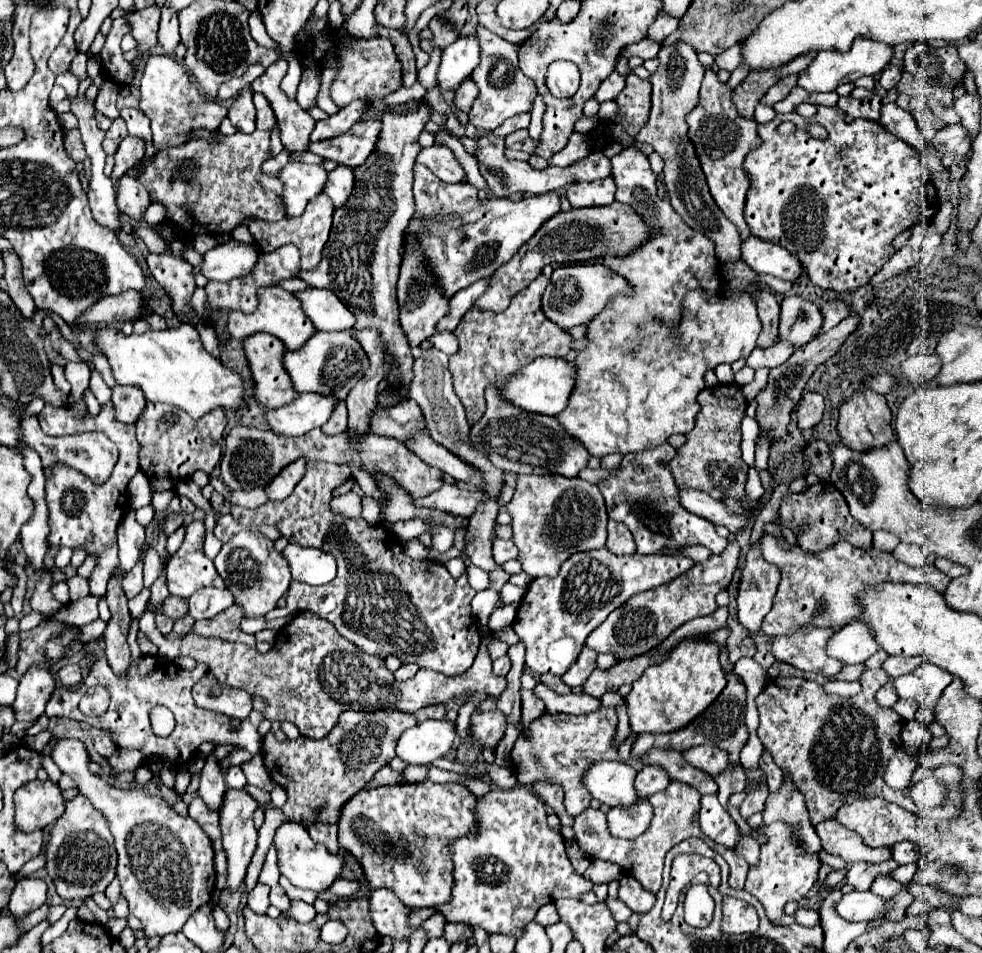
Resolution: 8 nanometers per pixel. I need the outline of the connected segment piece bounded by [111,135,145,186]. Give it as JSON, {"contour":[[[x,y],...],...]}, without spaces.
{"contour":[[[130,135],[119,144],[119,148],[115,152],[115,168],[111,174],[111,180],[115,186],[117,186],[117,180],[121,178],[121,174],[125,174],[129,168],[133,168],[143,158],[144,147],[145,143],[142,139]]]}

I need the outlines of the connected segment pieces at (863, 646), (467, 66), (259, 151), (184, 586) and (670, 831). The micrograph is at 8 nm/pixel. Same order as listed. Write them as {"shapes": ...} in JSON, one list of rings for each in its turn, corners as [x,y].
{"shapes":[[[[857,620],[837,630],[833,640],[829,640],[829,656],[839,658],[845,664],[859,664],[873,656],[881,646],[877,646],[875,634],[869,624]]],[[[459,36],[443,50],[441,66],[437,72],[437,86],[455,90],[461,80],[473,74],[481,60],[481,46],[477,36]]],[[[255,130],[253,134],[233,134],[223,136],[219,144],[209,144],[205,140],[189,140],[181,146],[171,146],[157,150],[153,158],[143,158],[135,170],[139,172],[137,180],[147,188],[151,202],[159,202],[165,208],[165,222],[179,228],[183,236],[191,238],[193,234],[231,234],[247,216],[255,216],[267,222],[277,222],[285,218],[285,206],[281,200],[283,186],[279,178],[269,178],[261,172],[263,160],[269,158],[269,132]]],[[[189,524],[185,540],[177,554],[167,562],[167,588],[171,596],[191,596],[197,588],[215,586],[225,588],[213,562],[203,554],[205,528],[203,524]]],[[[671,782],[665,792],[659,792],[659,794],[649,796],[649,802],[651,802],[651,806],[655,810],[655,818],[653,818],[653,824],[647,828],[647,832],[643,832],[643,838],[635,838],[635,840],[613,838],[609,834],[605,814],[601,810],[593,810],[593,808],[587,808],[579,816],[575,816],[575,822],[573,822],[575,838],[579,842],[579,848],[587,856],[601,858],[601,860],[611,860],[611,862],[621,864],[621,868],[627,870],[629,876],[633,876],[635,880],[639,880],[645,890],[657,894],[659,888],[661,888],[661,882],[663,882],[665,854],[671,850],[671,846],[675,844],[675,840],[689,838],[689,836],[699,836],[715,852],[719,852],[725,858],[725,862],[731,866],[729,886],[731,888],[743,888],[743,882],[745,882],[745,876],[747,876],[749,866],[747,866],[747,862],[741,856],[733,854],[729,848],[713,842],[713,840],[707,840],[707,836],[701,832],[701,826],[699,826],[699,820],[697,820],[699,818],[697,816],[697,812],[699,812],[699,800],[701,800],[701,794],[693,786],[689,786],[685,782]]]]}

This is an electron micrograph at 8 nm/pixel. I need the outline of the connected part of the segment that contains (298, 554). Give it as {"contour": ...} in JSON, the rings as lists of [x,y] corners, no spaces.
{"contour":[[[288,544],[282,553],[289,561],[293,580],[319,586],[335,578],[337,562],[335,562],[335,556],[331,556],[329,552],[323,552],[319,548],[304,548],[298,544]]]}

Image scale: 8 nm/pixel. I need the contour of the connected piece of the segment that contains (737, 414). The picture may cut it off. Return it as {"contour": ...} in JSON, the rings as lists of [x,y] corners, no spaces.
{"contour":[[[721,384],[701,390],[697,396],[701,410],[695,418],[693,430],[687,434],[687,442],[677,448],[675,458],[671,460],[671,474],[679,488],[697,488],[713,496],[715,500],[723,498],[743,498],[747,464],[741,458],[741,418],[745,416],[747,400],[737,384]]]}

